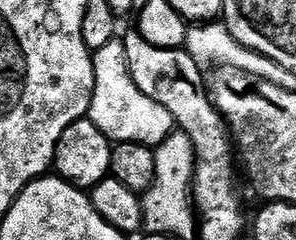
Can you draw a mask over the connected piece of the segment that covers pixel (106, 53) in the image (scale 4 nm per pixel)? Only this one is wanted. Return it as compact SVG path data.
M115 38L107 42L93 56L93 73L95 86L93 87L93 101L89 107L88 119L93 121L99 130L104 132L113 142L139 142L156 146L161 144L175 125L171 114L159 102L147 98L135 86L125 61L125 46L120 39Z

